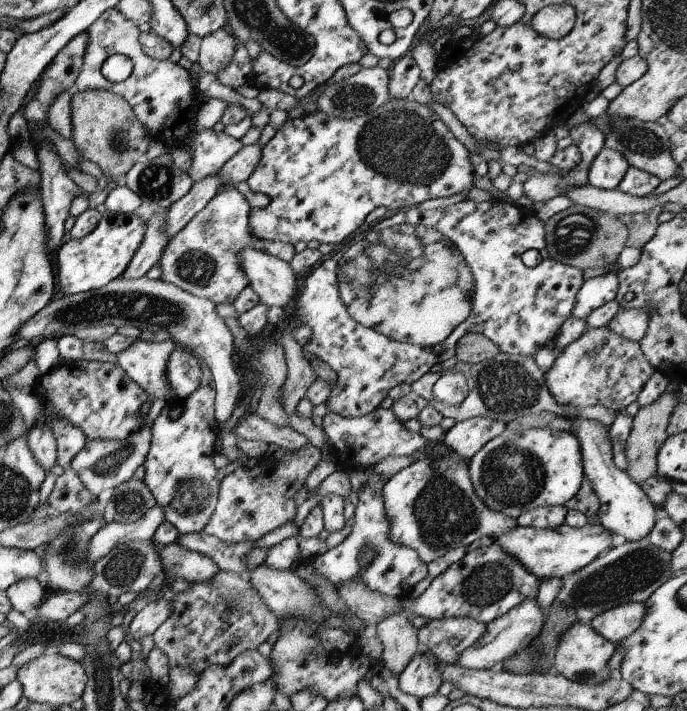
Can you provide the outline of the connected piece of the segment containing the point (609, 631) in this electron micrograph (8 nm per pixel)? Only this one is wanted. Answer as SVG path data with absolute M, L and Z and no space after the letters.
M643 603L621 604L596 615L588 625L604 640L617 644L639 627L643 614Z

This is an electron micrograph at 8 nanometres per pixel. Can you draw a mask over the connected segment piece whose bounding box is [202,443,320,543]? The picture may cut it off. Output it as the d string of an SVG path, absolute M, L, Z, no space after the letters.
M309 443L303 449L296 449L292 452L291 458L287 462L270 461L262 459L251 469L237 468L229 475L226 475L218 484L218 498L213 508L211 518L202 532L207 535L215 536L219 540L226 542L254 542L261 536L283 526L285 522L294 520L297 506L293 501L293 495L303 485L310 472L318 464L320 452L315 446Z

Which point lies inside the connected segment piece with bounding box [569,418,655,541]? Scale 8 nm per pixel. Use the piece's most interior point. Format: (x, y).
(623, 509)

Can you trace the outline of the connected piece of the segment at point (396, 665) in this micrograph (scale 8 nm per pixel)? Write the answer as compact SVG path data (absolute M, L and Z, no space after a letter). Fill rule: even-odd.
M397 612L381 620L372 629L372 633L383 645L380 661L397 677L419 650L417 630L410 621L403 612Z

